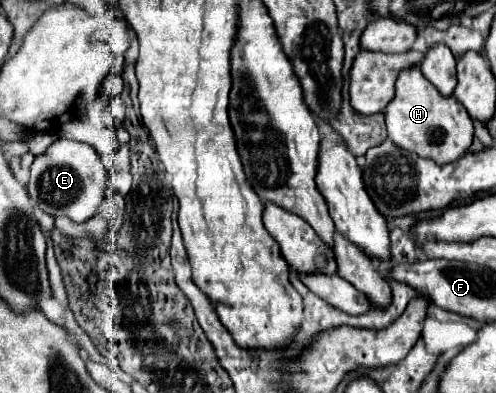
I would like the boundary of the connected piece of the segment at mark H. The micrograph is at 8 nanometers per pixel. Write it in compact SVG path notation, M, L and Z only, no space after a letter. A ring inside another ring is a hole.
M418 67L400 73L396 81L396 97L388 103L384 113L388 137L398 147L414 151L420 157L430 157L442 165L460 159L470 149L474 139L474 123L466 109L452 95L438 95L438 89L428 79L424 79ZM436 133L440 135L436 137Z

